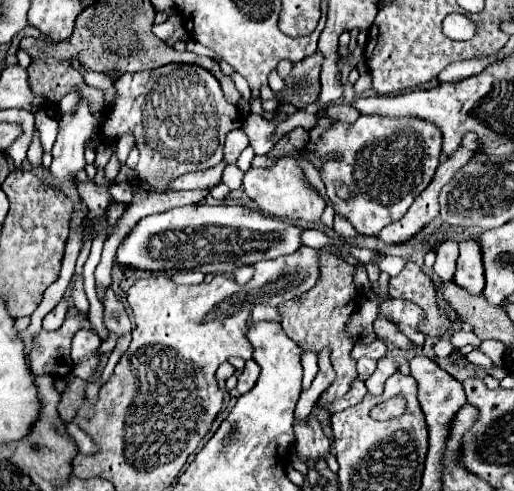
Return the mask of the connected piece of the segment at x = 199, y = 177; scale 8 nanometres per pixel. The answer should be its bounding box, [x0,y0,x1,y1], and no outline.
[172,161,226,191]

